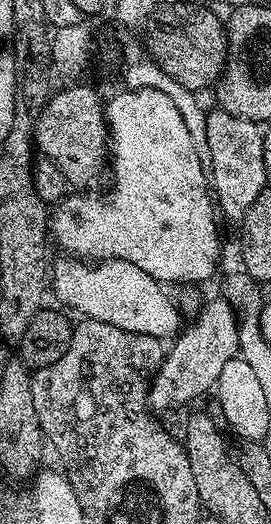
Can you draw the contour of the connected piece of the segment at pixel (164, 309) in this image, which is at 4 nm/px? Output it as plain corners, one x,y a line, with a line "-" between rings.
76,257
62,258
62,263
52,268
51,271
51,291
57,294
57,299
61,303
66,303
69,307
74,307
78,311
78,316
87,319
98,319
107,325
115,325
115,329
127,329
127,333
139,333
152,339
169,341
182,330
183,316
175,306
174,300
169,299
169,295
164,286
158,283
139,265
131,265
122,259
107,259
97,261
90,265

